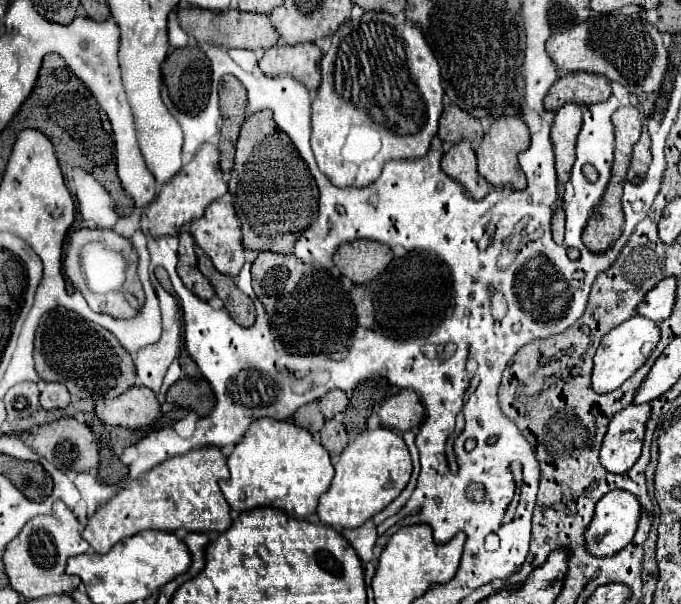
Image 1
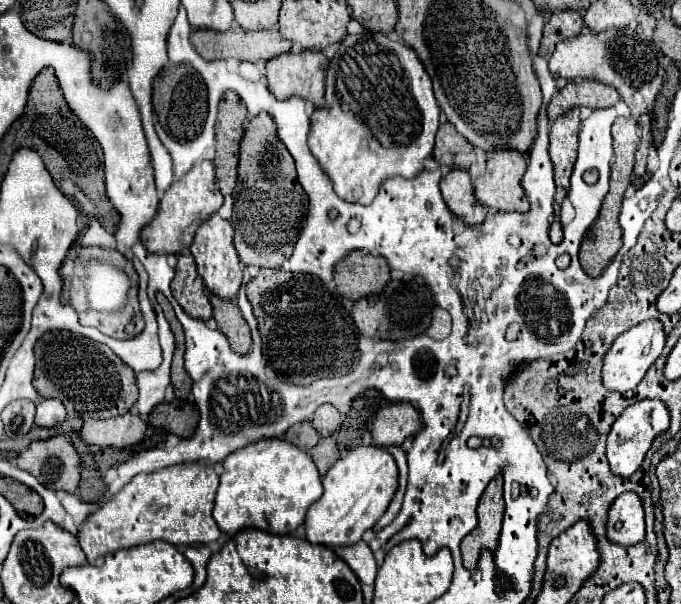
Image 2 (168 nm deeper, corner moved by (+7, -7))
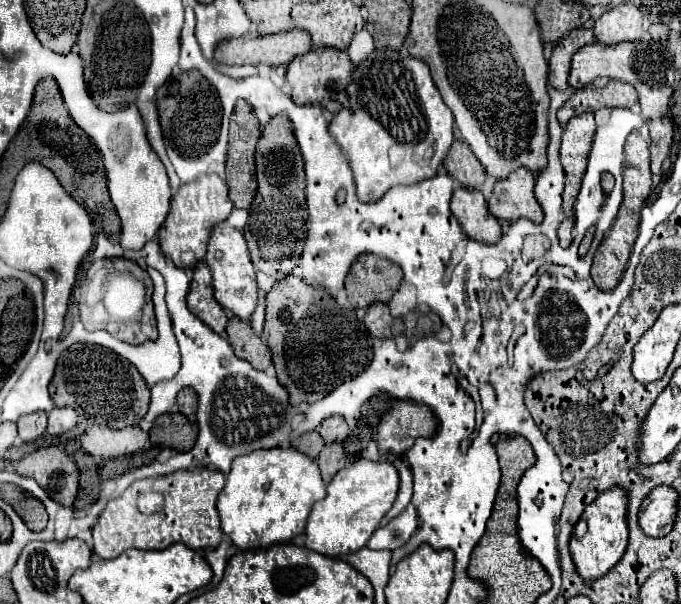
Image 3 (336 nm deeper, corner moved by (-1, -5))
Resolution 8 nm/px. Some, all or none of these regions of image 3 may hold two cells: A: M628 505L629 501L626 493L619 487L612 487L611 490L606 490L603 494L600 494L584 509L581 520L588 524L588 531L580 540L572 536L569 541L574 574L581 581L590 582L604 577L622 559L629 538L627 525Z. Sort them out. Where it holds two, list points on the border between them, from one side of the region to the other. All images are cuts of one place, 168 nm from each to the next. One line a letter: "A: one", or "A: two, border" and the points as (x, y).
A: one

